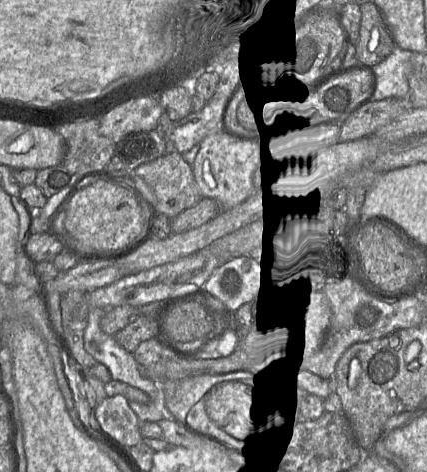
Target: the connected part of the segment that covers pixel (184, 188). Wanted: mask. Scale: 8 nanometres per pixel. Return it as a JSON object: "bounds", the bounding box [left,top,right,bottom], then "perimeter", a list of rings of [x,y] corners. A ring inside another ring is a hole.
{"bounds":[132,151,202,217],"perimeter":[[[178,151],[163,155],[138,166],[132,173],[134,177],[143,179],[153,190],[157,209],[162,214],[176,217],[184,210],[196,205],[202,198],[196,183],[192,166]]]}

